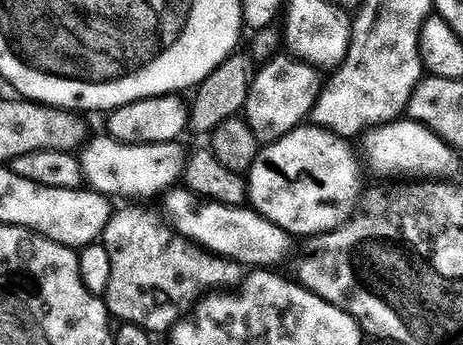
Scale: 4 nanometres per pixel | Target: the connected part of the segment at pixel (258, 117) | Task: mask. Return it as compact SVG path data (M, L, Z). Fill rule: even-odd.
M280 58L269 60L269 64L257 72L244 110L248 127L264 147L301 126L311 116L320 94L320 75L313 66L296 59Z

